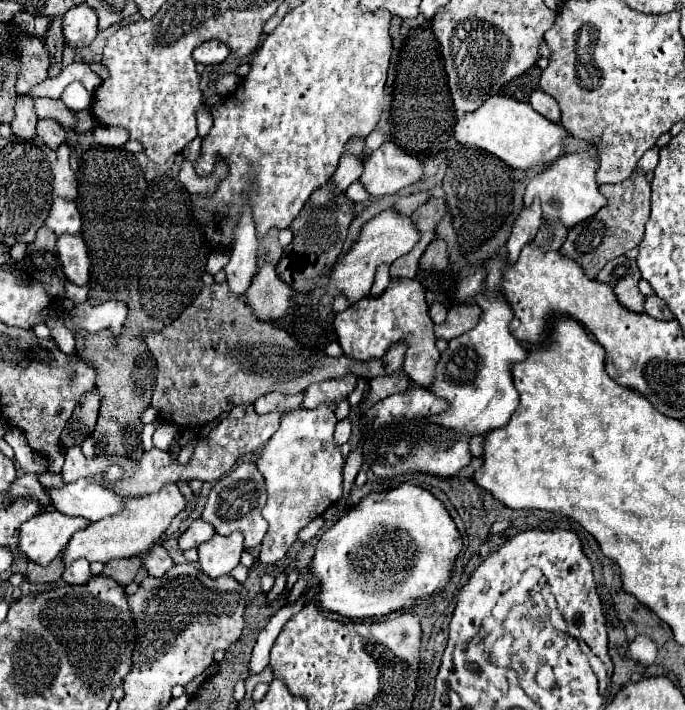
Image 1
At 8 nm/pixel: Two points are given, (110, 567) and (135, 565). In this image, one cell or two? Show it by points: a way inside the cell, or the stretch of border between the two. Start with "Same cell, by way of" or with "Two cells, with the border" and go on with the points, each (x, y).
Same cell, by way of (123, 565)

